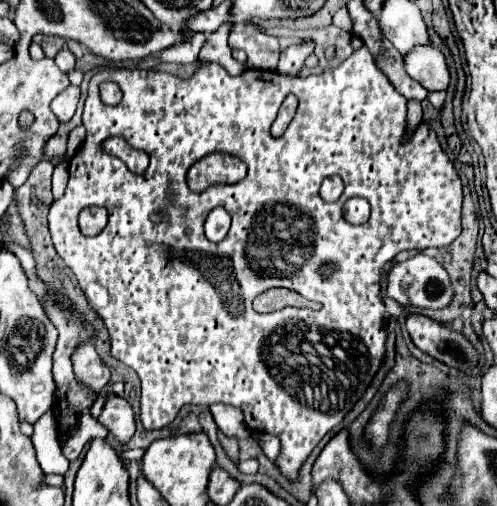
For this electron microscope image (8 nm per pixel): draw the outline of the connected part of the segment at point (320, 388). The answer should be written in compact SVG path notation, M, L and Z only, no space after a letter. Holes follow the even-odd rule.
M365 46L355 50L345 62L341 62L331 72L311 74L307 78L287 76L287 74L279 74L279 72L251 70L251 68L241 72L239 76L229 76L227 70L219 64L203 64L191 78L185 78L185 80L171 74L171 88L147 88L147 92L135 92L135 88L121 88L123 90L123 100L117 106L107 106L107 104L101 102L99 82L103 82L103 80L105 82L111 80L111 70L97 72L89 82L89 96L85 100L85 110L83 110L83 126L87 128L87 136L85 136L85 142L81 144L81 148L69 160L69 184L67 184L67 190L65 190L63 198L53 202L53 206L49 210L49 232L51 232L51 238L53 238L55 250L63 258L63 262L73 270L73 274L77 276L79 286L87 294L87 300L93 306L93 310L103 318L103 322L105 322L105 326L111 334L111 354L113 354L113 358L127 364L129 368L133 368L139 374L139 378L141 378L141 420L143 420L143 426L147 430L155 430L155 428L163 428L163 426L171 424L175 420L179 408L185 406L185 404L209 406L209 404L215 404L215 402L223 402L223 404L237 406L237 408L243 410L245 424L251 430L267 432L267 434L273 434L273 436L279 438L281 454L277 456L275 466L279 468L279 472L289 482L295 482L295 480L299 480L299 470L303 466L303 462L307 460L307 456L321 442L321 438L335 424L339 424L347 416L347 412L357 404L357 400L369 388L371 380L375 378L377 370L381 368L381 364L385 360L387 312L385 312L385 304L381 300L381 272L383 272L383 266L387 262L391 262L399 252L405 252L405 250L417 250L419 252L419 250L425 250L425 248L431 248L431 246L433 248L443 248L443 246L453 244L455 238L461 234L463 190L461 190L459 174L457 174L453 162L443 152L435 130L429 128L427 122L421 120L419 130L415 130L415 134L411 138L403 138L405 136L403 130L407 126L407 102L395 88L391 88L391 82L383 76L383 72L379 72L379 68L375 68L375 60L373 60L371 52ZM287 94L295 94L299 98L299 108L297 108L295 118L287 126L285 134L281 138L273 138L269 134L269 126L273 124L273 120L277 116L277 110L279 110L279 106L281 106L281 102L285 100ZM109 136L123 136L133 148L139 148L139 150L147 152L149 158L151 158L149 168L141 176L137 176L137 174L131 174L129 168L123 166L123 162L119 162L115 156L105 154L103 152L103 142ZM211 152L227 152L227 154L233 154L233 156L243 156L243 162L249 168L247 178L239 180L237 184L215 184L211 188L205 188L199 194L191 192L187 188L187 182L185 182L187 168L191 168L191 164L195 164L195 160L199 160L201 156L207 156ZM331 174L337 174L337 176L343 178L345 190L343 190L343 194L337 202L329 204L329 202L321 200L319 186ZM353 196L367 198L369 204L371 204L371 218L365 224L359 224L359 226L353 226L353 224L349 224L341 218L341 206ZM93 204L107 208L109 222L107 222L107 226L103 228L101 234L97 234L93 238L85 238L81 234L79 226L75 226L75 222L77 222L77 214L85 206L93 206ZM213 206L223 206L233 218L229 234L219 244L209 242L203 234L203 222L205 222L207 214L213 210ZM323 262L325 264L337 264L337 270L333 272L333 276L325 278L319 272ZM269 288L289 288L289 290L305 292L305 294L311 292L313 296L309 296L309 298L315 300L315 302L321 302L323 308L319 312L309 310L309 308L305 308L305 310L285 308L285 310L271 312L271 314L257 314L255 310L251 310L251 302L253 302L255 296L259 296L261 292L265 292Z

